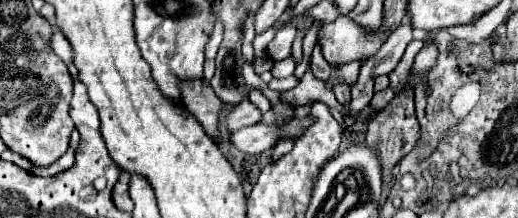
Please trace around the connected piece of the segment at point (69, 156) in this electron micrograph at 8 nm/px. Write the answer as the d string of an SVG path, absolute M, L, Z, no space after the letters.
M69 148L58 161L54 161L52 165L48 165L48 167L36 167L36 165L32 165L32 173L36 173L36 175L44 175L44 177L50 177L50 175L56 175L56 173L60 173L60 171L66 171L72 167L75 161L75 150Z

